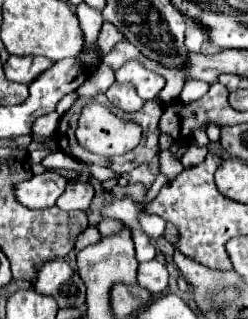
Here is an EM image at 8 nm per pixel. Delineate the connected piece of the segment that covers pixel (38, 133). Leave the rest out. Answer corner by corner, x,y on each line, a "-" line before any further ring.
48,113
48,115
42,115
42,119
34,121
32,125
32,141
36,143
44,143
46,139
54,137
56,135
56,127
58,127
58,113

